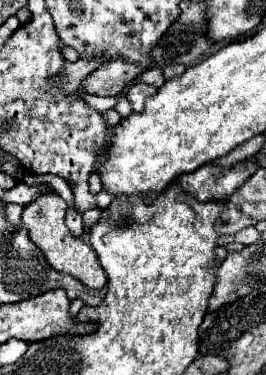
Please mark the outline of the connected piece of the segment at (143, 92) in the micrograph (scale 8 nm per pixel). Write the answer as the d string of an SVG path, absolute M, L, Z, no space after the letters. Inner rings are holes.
M132 84L126 98L132 104L134 112L144 112L144 102L146 102L148 96L154 96L154 92L158 92L156 86L150 86L150 84Z

